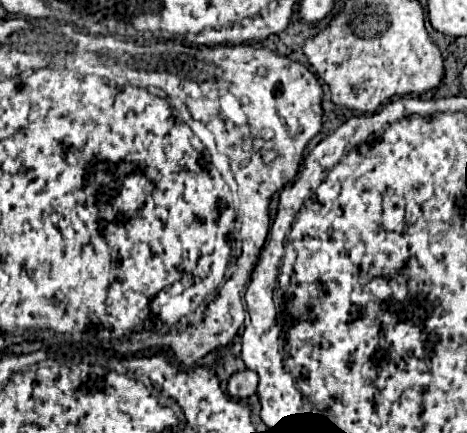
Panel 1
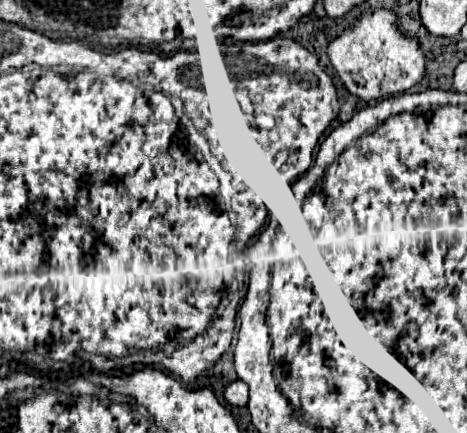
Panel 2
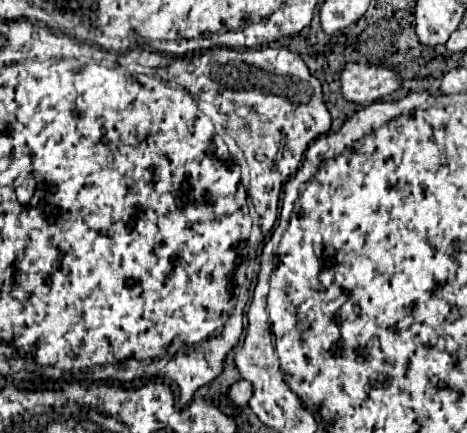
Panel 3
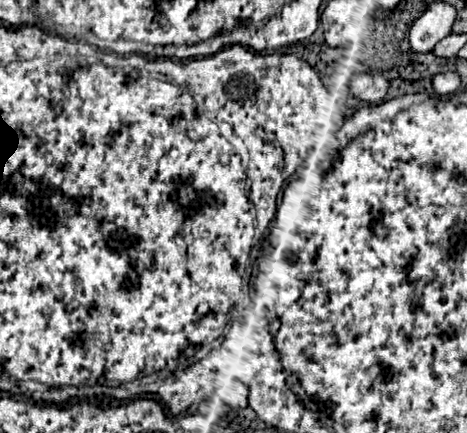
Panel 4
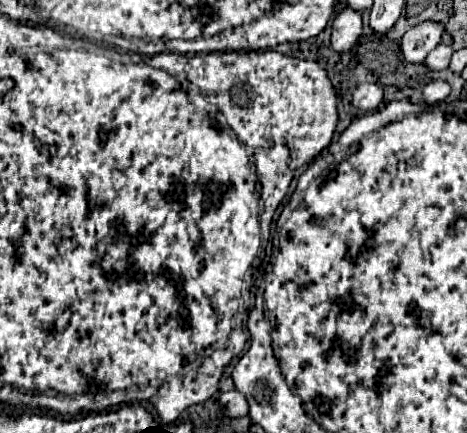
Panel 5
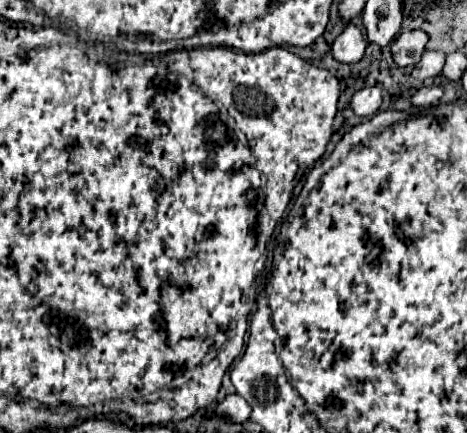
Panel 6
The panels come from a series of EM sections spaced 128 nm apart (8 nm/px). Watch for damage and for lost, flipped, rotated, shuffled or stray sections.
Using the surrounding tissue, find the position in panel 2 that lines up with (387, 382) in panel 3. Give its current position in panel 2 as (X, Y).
(382, 387)

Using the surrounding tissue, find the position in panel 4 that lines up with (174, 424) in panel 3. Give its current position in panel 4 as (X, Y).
(173, 427)

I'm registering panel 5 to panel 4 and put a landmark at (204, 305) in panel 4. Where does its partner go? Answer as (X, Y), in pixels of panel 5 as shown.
(206, 302)

